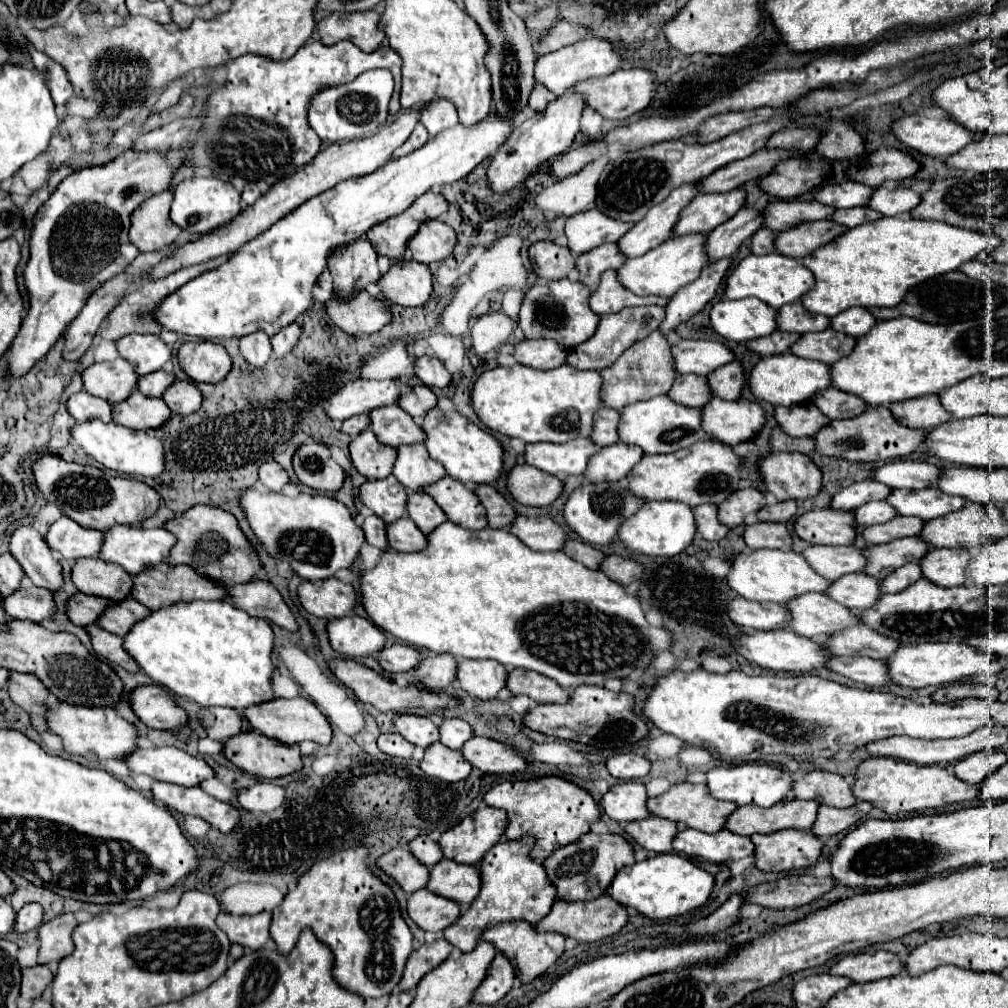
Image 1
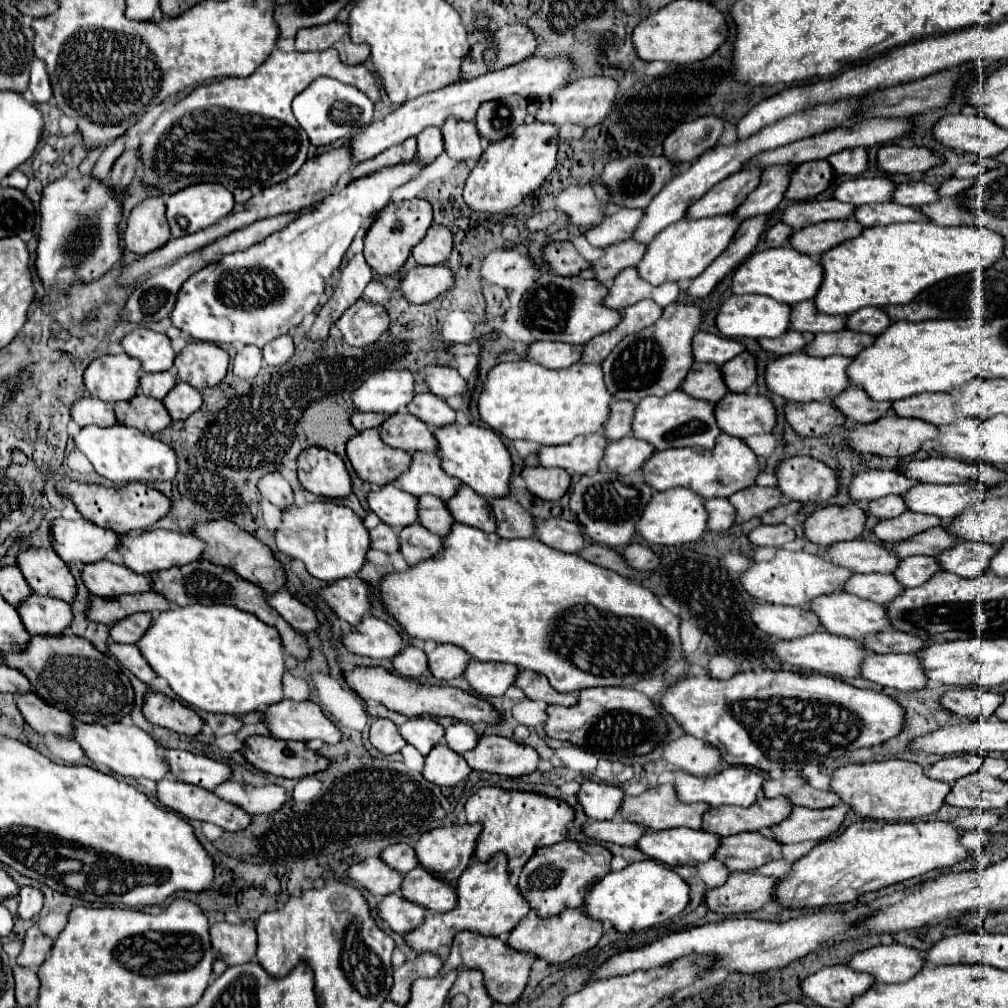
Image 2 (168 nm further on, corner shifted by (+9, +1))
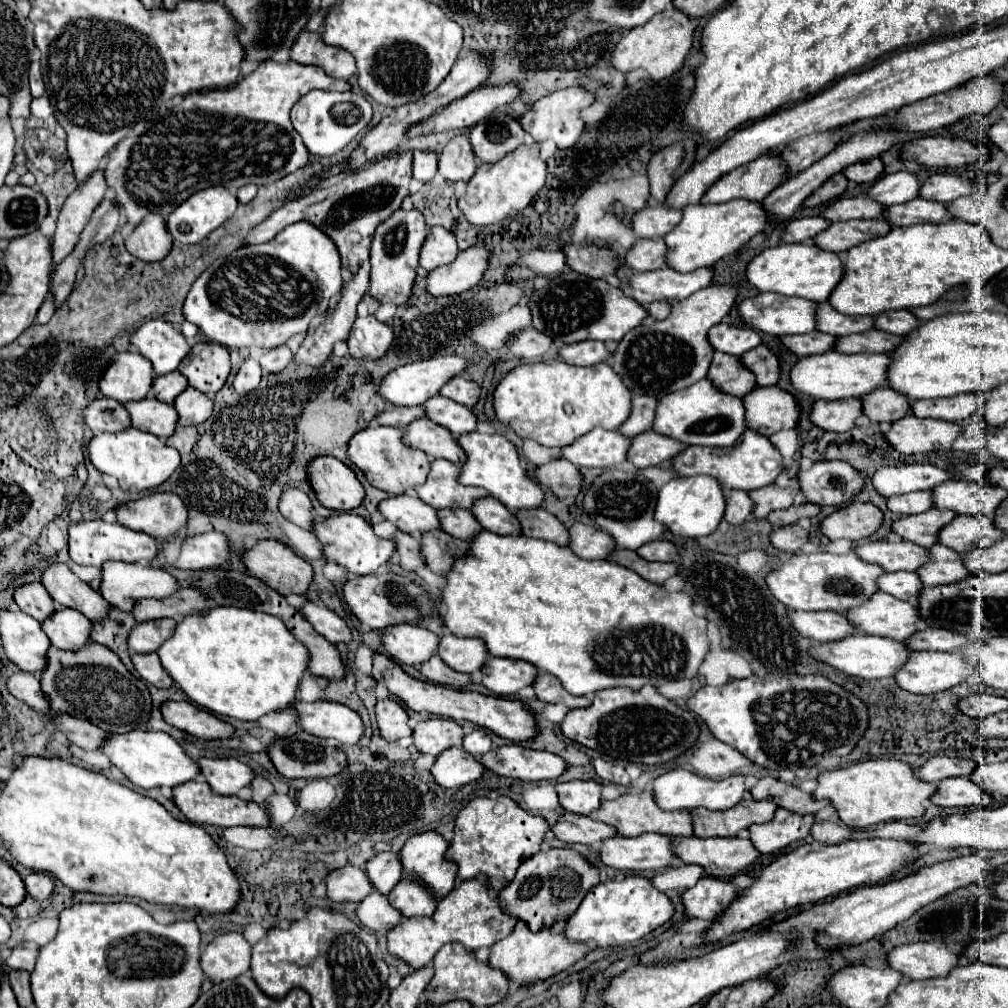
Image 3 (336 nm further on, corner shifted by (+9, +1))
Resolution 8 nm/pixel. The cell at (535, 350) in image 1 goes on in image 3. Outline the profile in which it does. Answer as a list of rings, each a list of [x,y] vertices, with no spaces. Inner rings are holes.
[[[580,341],[580,343],[570,343],[560,349],[562,361],[570,365],[596,365],[602,361],[610,359],[610,351],[602,341]]]

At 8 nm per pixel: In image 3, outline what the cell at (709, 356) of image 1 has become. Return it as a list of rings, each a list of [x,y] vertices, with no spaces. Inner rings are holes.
[[[718,323],[708,333],[710,343],[714,343],[716,351],[724,351],[736,357],[742,357],[746,351],[760,345],[762,335],[752,327],[736,327],[730,323]]]

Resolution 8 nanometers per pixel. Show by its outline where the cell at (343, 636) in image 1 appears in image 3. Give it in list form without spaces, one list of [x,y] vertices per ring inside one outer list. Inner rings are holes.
[[[394,625],[384,631],[384,643],[388,655],[400,663],[420,667],[432,655],[436,655],[440,637],[418,625]]]

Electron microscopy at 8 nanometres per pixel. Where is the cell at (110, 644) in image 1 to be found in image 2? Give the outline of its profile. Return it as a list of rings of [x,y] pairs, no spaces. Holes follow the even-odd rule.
[[[112,641],[108,643],[108,653],[116,657],[128,671],[132,671],[144,683],[150,683],[156,677],[156,673],[146,665],[146,659],[140,657],[136,645],[118,645]]]

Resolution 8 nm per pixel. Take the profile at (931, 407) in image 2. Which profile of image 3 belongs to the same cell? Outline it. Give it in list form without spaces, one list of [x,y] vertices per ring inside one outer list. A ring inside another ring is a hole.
[[[964,393],[964,395],[940,397],[940,399],[920,399],[920,401],[912,401],[912,413],[916,417],[932,417],[932,419],[958,423],[970,417],[982,401],[984,397],[978,393]]]

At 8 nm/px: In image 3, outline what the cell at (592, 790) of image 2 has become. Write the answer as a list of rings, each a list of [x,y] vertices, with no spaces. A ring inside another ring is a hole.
[[[568,781],[556,783],[556,793],[560,807],[578,813],[578,815],[592,815],[598,811],[600,805],[600,789],[602,785],[596,781]]]

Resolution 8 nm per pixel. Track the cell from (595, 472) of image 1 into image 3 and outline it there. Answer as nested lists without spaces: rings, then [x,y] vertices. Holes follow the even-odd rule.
[[[646,431],[632,439],[628,461],[632,461],[638,469],[644,469],[666,463],[684,449],[686,445],[682,445],[682,441],[674,441],[674,437],[666,437],[656,431]]]

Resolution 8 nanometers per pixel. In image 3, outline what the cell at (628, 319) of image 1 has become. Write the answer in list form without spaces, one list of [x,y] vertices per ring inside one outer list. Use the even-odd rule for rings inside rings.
[[[656,301],[656,303],[648,305],[648,313],[656,319],[666,319],[670,315],[670,309],[672,309],[672,305],[668,301]]]

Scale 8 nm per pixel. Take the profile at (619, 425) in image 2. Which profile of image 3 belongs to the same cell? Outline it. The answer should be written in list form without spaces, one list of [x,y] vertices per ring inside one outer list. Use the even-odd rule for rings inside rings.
[[[652,395],[634,397],[632,413],[630,413],[626,425],[622,425],[620,433],[632,439],[632,437],[652,429],[652,423],[656,417],[656,405],[658,405],[658,397],[652,397]]]

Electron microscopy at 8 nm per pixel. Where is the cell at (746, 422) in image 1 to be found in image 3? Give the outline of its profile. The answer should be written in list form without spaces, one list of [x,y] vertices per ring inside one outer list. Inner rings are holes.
[[[776,385],[756,387],[754,393],[744,397],[744,405],[748,427],[768,437],[782,429],[794,429],[800,421],[802,405],[794,395]]]

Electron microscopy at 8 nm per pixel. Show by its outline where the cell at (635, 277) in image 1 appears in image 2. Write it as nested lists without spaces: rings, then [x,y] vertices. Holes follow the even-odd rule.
[[[722,215],[722,217],[706,217],[698,221],[688,221],[680,219],[678,223],[662,229],[652,243],[646,245],[646,253],[642,261],[636,265],[640,279],[652,283],[652,285],[662,285],[668,281],[684,283],[688,279],[698,277],[720,253],[726,249],[730,243],[730,237],[738,229],[738,221],[734,221],[732,215]]]

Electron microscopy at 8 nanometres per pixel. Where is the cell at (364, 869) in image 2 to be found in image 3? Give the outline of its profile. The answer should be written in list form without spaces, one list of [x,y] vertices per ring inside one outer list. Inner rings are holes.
[[[340,867],[326,877],[326,897],[336,903],[362,901],[362,897],[370,895],[370,883],[366,881],[366,873],[362,867]]]

